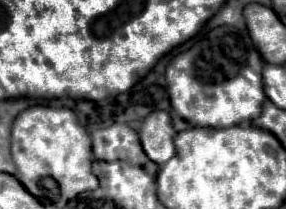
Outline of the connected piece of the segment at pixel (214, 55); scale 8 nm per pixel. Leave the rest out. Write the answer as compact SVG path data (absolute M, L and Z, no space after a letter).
M216 27L166 67L172 109L192 127L232 127L254 121L266 99L262 91L264 61L252 47L246 29Z

